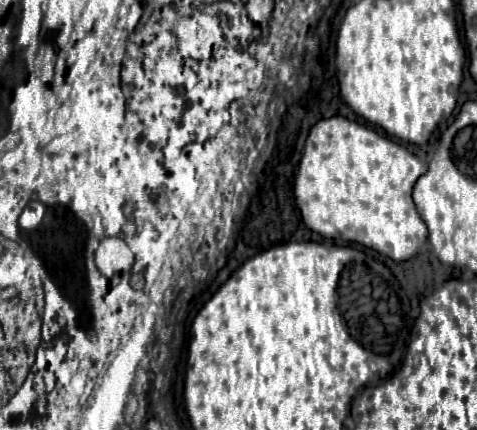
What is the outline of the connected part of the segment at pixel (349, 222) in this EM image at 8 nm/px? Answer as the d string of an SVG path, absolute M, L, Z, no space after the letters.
M335 116L329 120L321 120L311 128L299 170L295 174L295 200L305 226L321 234L323 238L357 242L383 256L389 256L395 262L405 262L415 258L421 246L427 242L427 226L421 220L411 198L415 182L425 172L427 164L401 144L353 120Z

